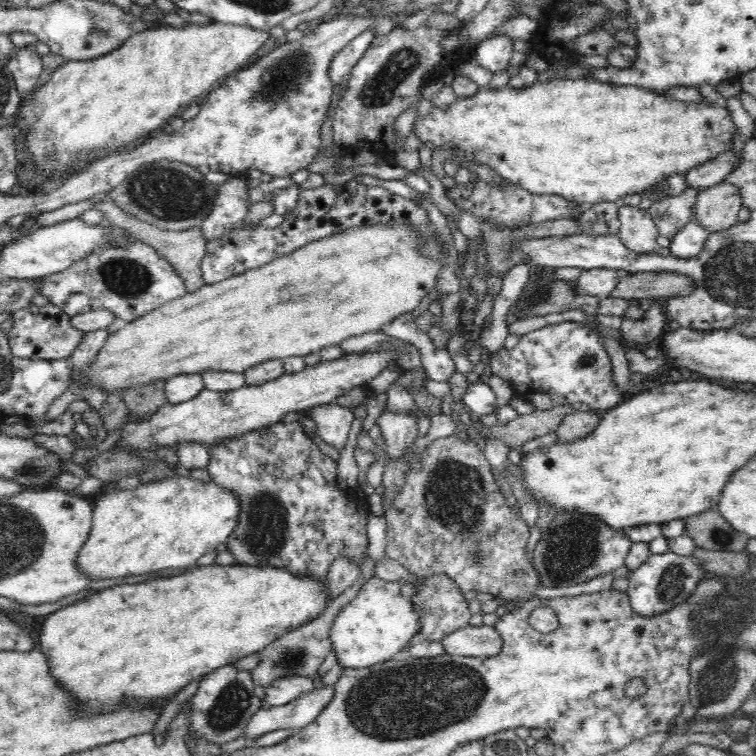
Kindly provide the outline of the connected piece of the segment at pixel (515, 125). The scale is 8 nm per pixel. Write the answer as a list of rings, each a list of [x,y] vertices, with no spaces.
[[[553,78],[547,82],[536,82],[528,88],[511,88],[504,86],[499,90],[490,90],[488,87],[480,87],[474,96],[456,97],[456,101],[448,108],[432,107],[429,114],[416,119],[413,122],[413,131],[416,132],[421,142],[427,142],[433,151],[434,148],[445,148],[453,150],[460,167],[470,168],[475,172],[476,164],[485,164],[492,170],[496,170],[500,176],[510,182],[517,184],[524,190],[539,195],[554,194],[573,200],[575,203],[600,204],[601,202],[620,202],[625,196],[642,192],[644,189],[656,184],[659,180],[668,178],[671,174],[688,172],[699,164],[707,163],[715,156],[721,155],[732,146],[732,142],[738,142],[734,134],[738,134],[736,125],[730,118],[730,111],[724,106],[715,106],[704,99],[704,103],[682,103],[673,97],[664,94],[656,94],[644,88],[634,86],[612,85],[602,83],[592,78],[578,78],[578,80],[562,80]]]

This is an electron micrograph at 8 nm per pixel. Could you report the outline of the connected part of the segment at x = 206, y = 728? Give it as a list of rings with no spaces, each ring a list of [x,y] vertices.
[[[233,664],[209,673],[202,679],[189,706],[189,727],[187,734],[195,734],[212,744],[226,744],[244,734],[250,718],[262,707],[254,693],[254,683],[250,670],[239,670]]]

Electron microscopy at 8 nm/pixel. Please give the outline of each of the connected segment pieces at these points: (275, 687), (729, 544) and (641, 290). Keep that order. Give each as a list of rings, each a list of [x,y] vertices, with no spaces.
[[[286,676],[278,678],[266,687],[264,706],[272,707],[288,704],[296,700],[302,693],[314,689],[314,678],[306,676]]]
[[[717,506],[683,521],[685,534],[693,539],[695,546],[704,550],[738,552],[745,548],[750,538],[746,533],[735,531]]]
[[[637,272],[628,273],[619,280],[617,288],[609,297],[645,304],[645,300],[652,298],[689,296],[694,288],[694,281],[682,273]]]

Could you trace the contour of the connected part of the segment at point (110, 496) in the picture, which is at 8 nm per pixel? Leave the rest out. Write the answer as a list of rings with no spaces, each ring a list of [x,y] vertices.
[[[176,475],[175,477],[166,477],[165,479],[143,481],[136,488],[130,490],[114,489],[113,492],[104,493],[93,509],[92,530],[88,536],[88,540],[84,542],[84,546],[78,556],[78,569],[88,575],[92,580],[104,580],[105,578],[124,578],[124,576],[136,576],[136,574],[148,574],[148,572],[176,572],[192,567],[198,563],[198,560],[210,552],[215,550],[220,542],[225,542],[234,532],[234,528],[238,526],[238,514],[240,514],[240,501],[236,497],[234,491],[218,486],[214,481],[198,481],[192,477]]]

